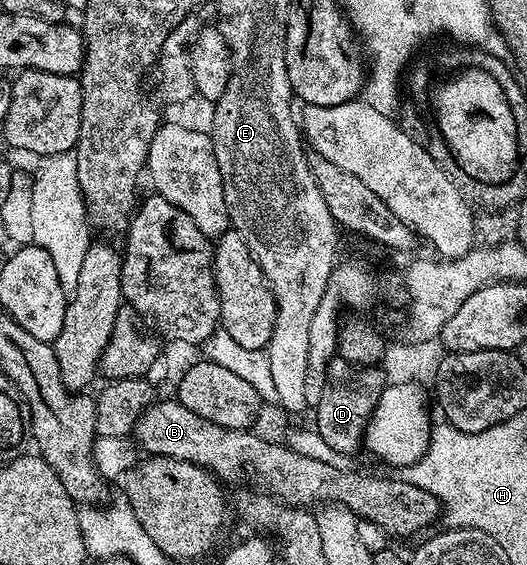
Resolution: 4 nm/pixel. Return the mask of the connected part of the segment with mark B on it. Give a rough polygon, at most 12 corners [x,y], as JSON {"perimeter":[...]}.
{"perimeter":[[158,400],[131,434],[145,455],[222,482],[254,477],[298,507],[344,505],[390,538],[441,504],[404,479],[349,473]]}

